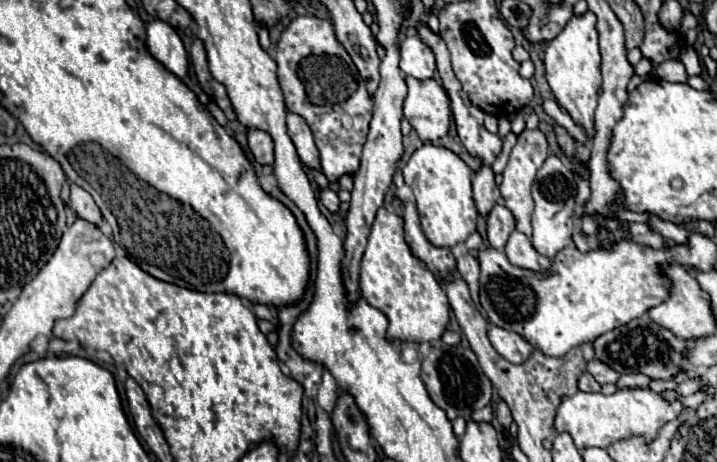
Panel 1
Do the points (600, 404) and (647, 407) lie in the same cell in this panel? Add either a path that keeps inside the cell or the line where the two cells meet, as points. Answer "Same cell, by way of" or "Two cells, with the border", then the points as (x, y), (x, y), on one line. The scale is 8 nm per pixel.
Same cell, by way of (624, 408)

